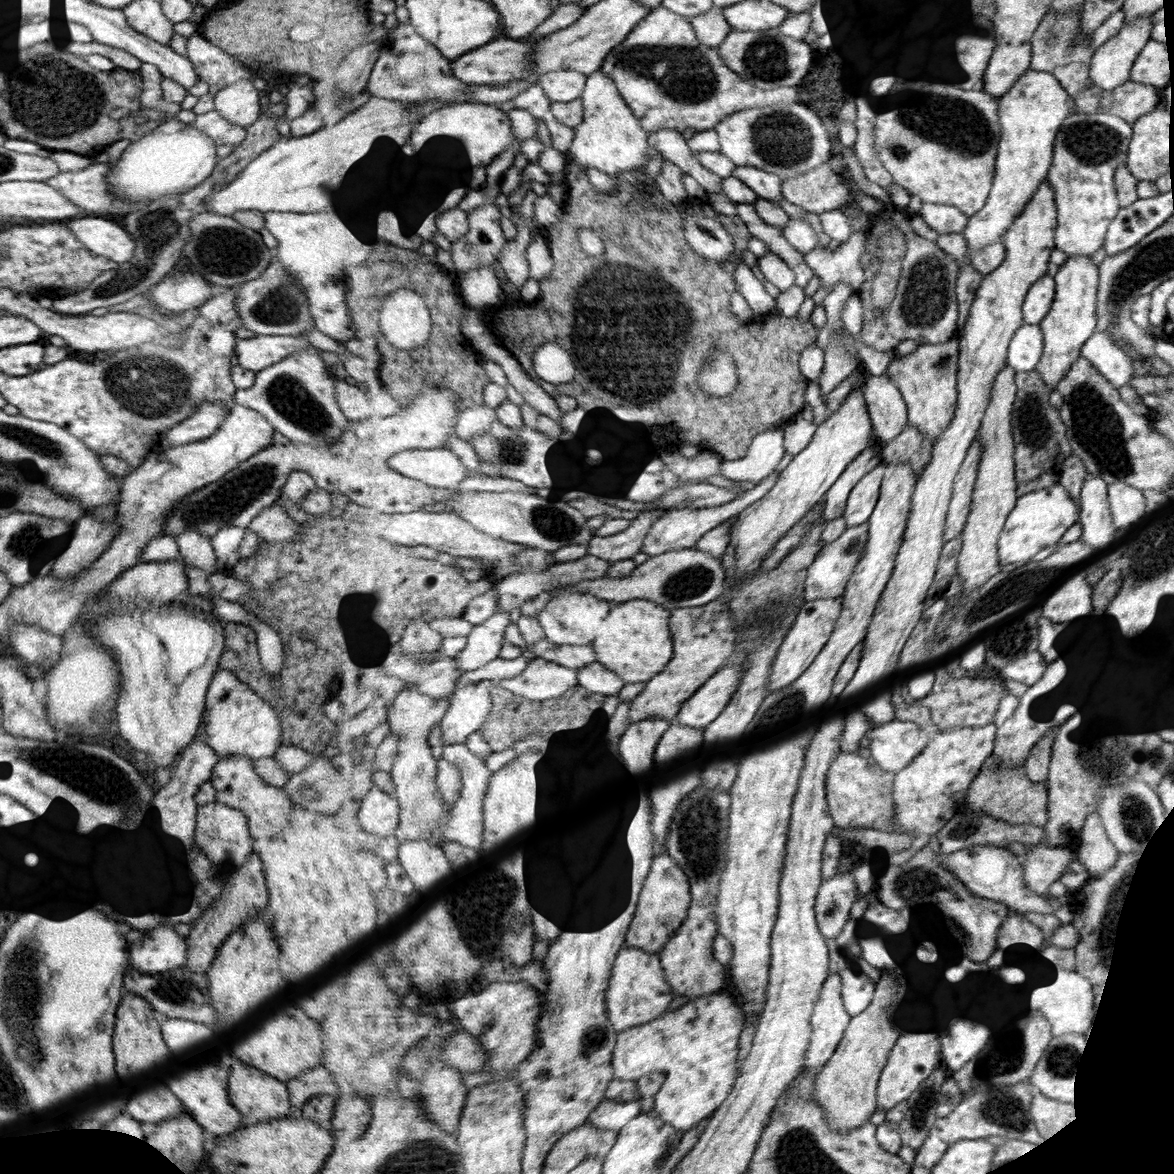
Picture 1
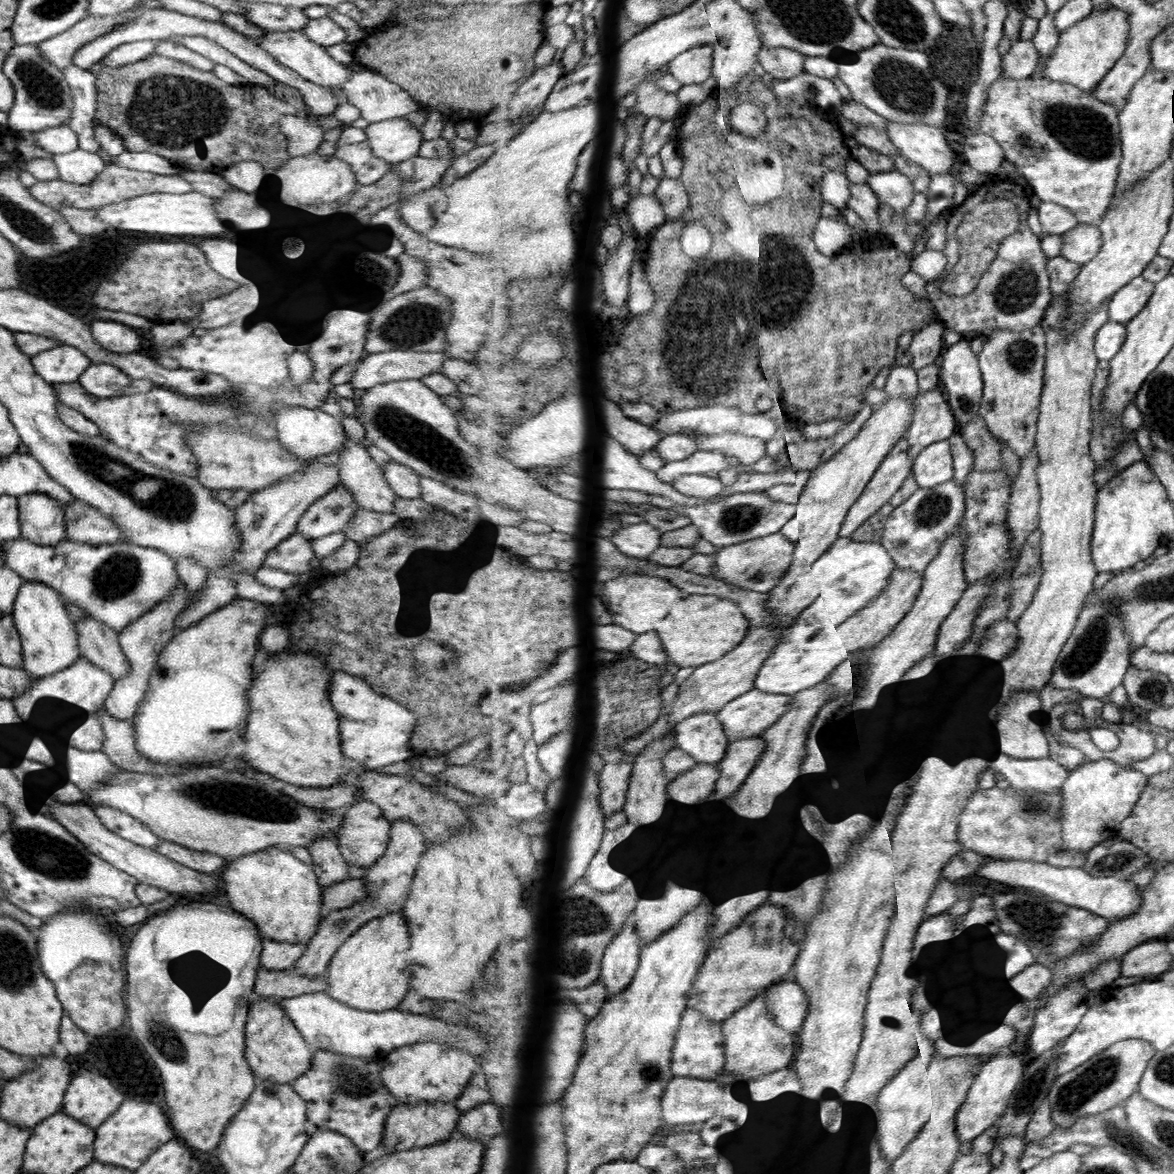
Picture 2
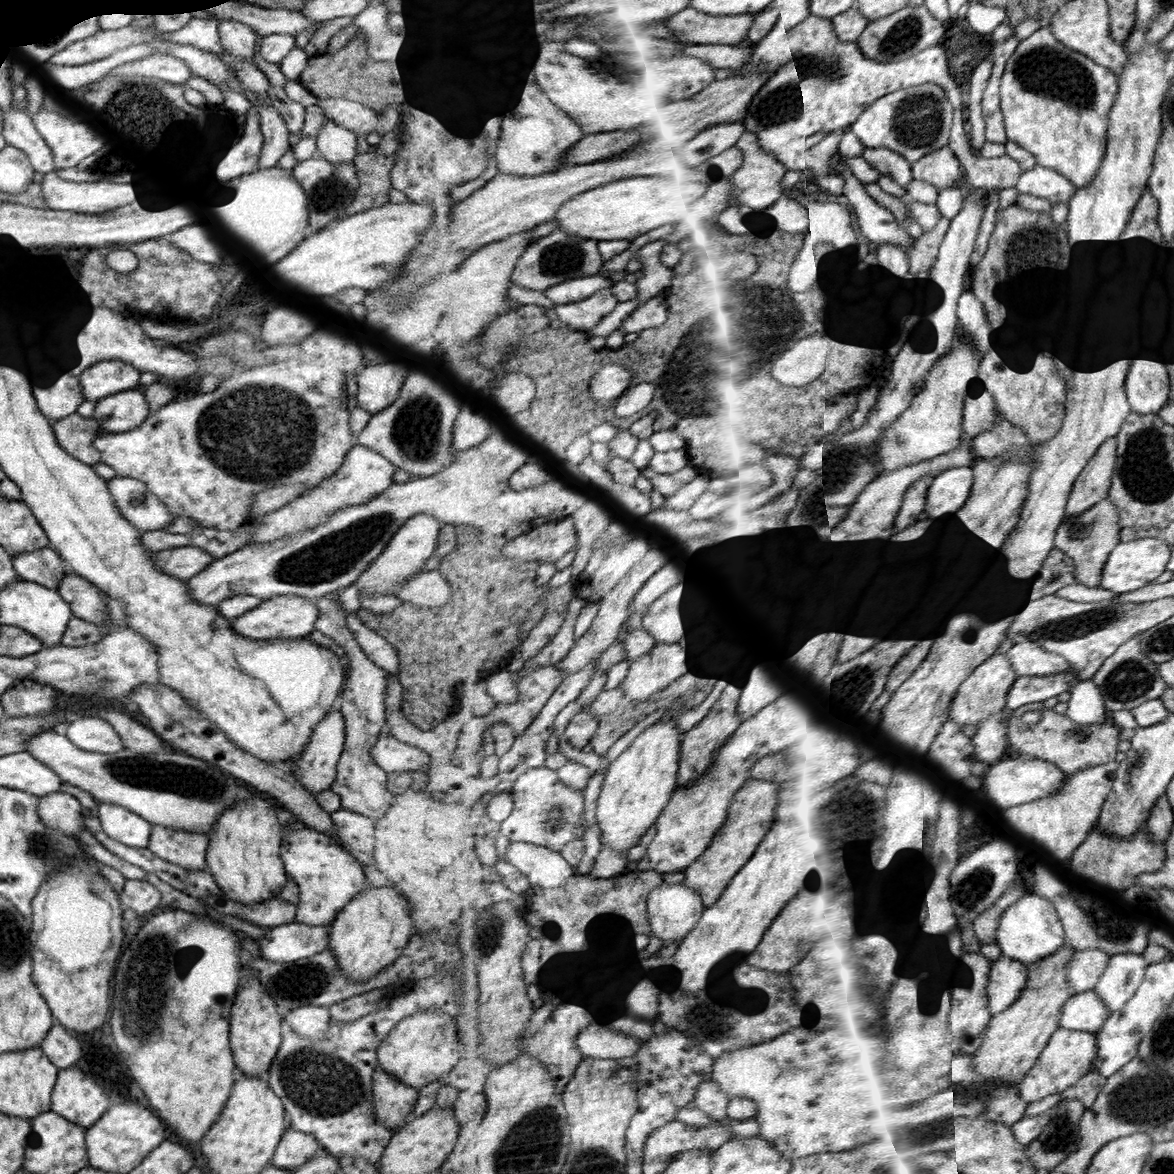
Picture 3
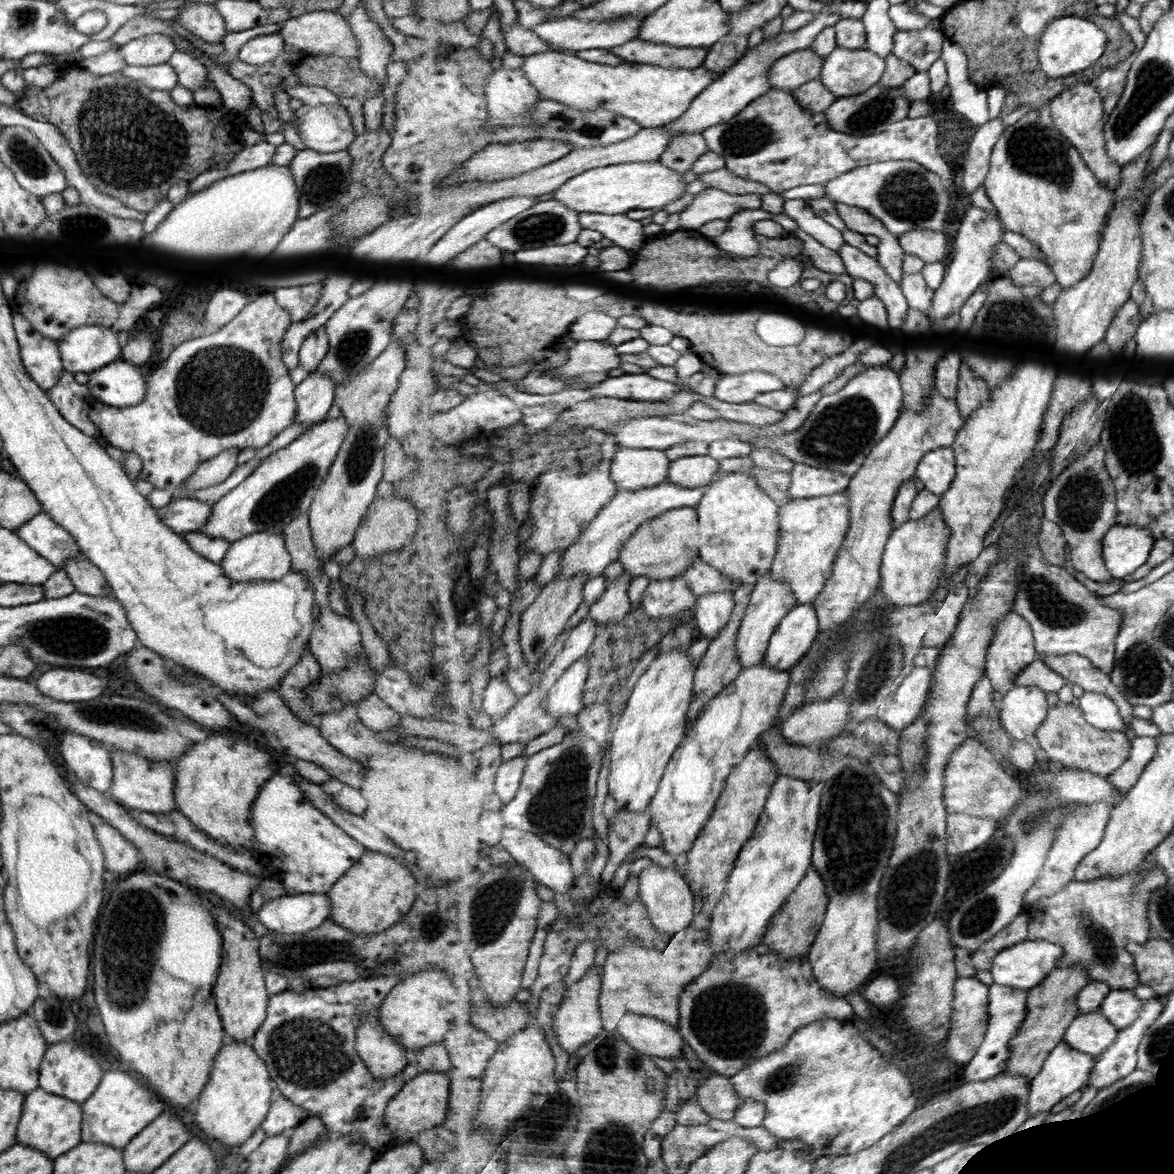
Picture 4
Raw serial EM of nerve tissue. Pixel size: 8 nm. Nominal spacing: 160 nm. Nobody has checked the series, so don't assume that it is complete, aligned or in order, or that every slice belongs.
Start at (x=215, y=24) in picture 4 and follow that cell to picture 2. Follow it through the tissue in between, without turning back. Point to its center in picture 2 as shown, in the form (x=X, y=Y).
(x=306, y=59)

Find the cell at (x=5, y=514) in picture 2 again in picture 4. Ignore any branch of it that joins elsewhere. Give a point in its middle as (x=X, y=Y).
(x=39, y=532)

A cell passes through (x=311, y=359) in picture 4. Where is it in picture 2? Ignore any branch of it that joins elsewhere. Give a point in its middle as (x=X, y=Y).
(x=386, y=367)

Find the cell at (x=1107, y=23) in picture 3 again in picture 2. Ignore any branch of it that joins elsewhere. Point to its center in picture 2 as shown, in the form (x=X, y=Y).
(x=1087, y=53)

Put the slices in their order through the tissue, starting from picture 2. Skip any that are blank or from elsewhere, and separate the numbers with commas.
2, 1, 3, 4

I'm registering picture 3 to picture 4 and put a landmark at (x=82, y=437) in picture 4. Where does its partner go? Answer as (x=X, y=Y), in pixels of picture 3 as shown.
(x=88, y=466)

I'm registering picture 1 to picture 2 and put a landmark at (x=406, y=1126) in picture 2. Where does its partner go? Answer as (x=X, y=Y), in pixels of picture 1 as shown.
(x=241, y=1107)

